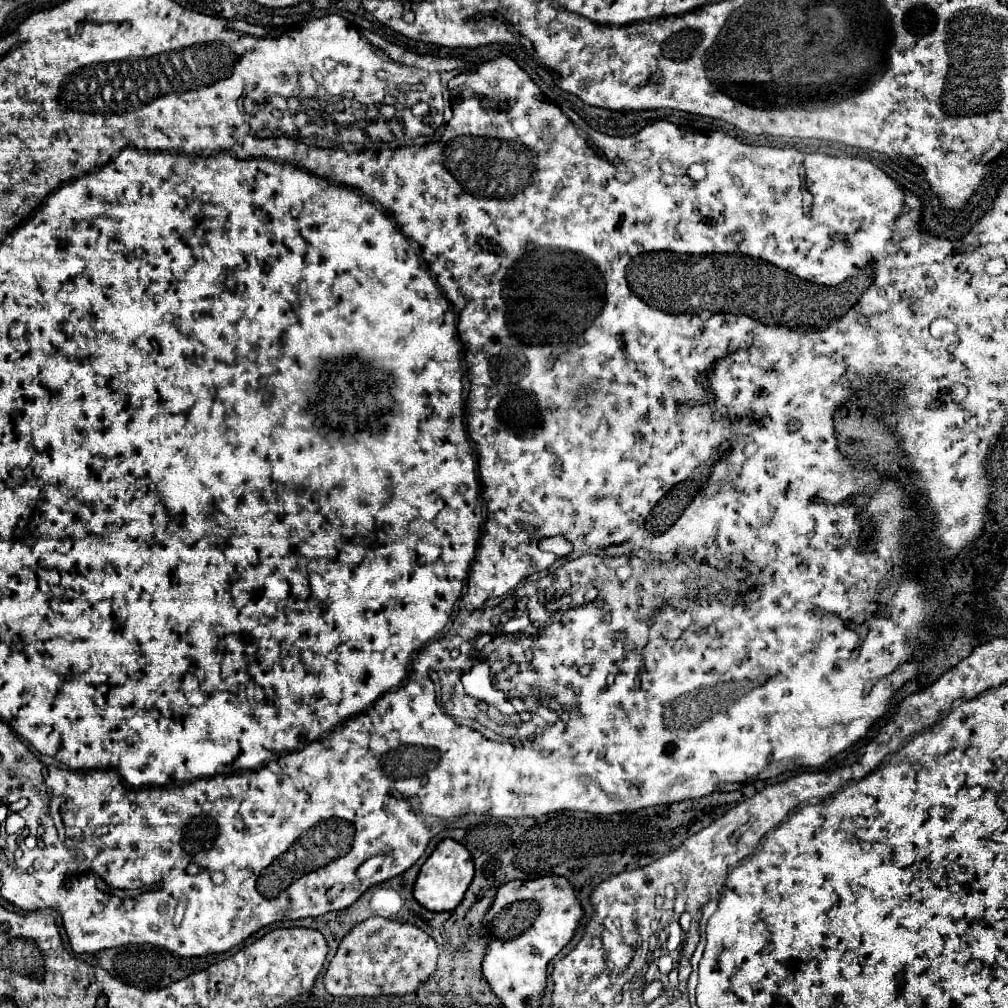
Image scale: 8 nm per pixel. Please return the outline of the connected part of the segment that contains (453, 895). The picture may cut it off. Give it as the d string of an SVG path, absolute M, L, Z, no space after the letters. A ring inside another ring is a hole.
M444 839L436 845L432 855L420 867L420 873L414 883L414 899L428 911L440 911L440 913L454 911L460 905L472 877L474 877L474 863L468 849L456 843L454 839Z

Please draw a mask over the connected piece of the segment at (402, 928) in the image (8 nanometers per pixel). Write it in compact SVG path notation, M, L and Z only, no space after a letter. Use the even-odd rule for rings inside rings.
M370 917L358 923L342 941L324 975L324 987L334 997L380 997L410 995L436 971L438 947L422 929Z

